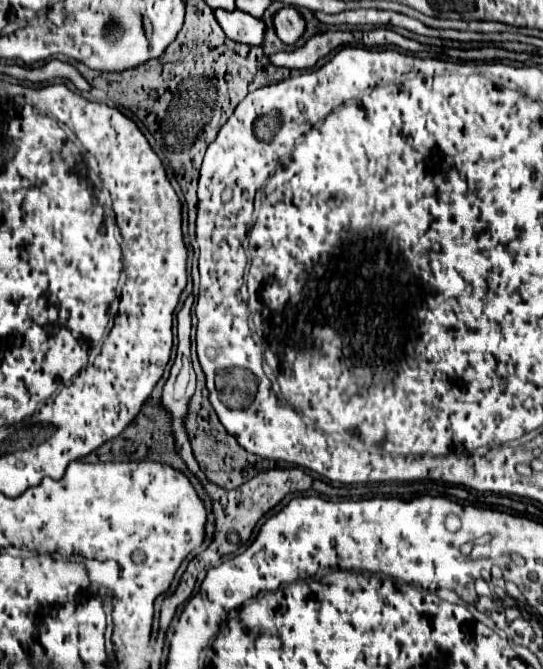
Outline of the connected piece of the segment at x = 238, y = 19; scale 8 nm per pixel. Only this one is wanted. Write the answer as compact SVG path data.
M215 10L215 16L227 38L231 38L235 42L251 44L251 46L263 44L263 34L265 34L263 20L253 18L251 14L247 14L243 10L235 10L235 12Z

